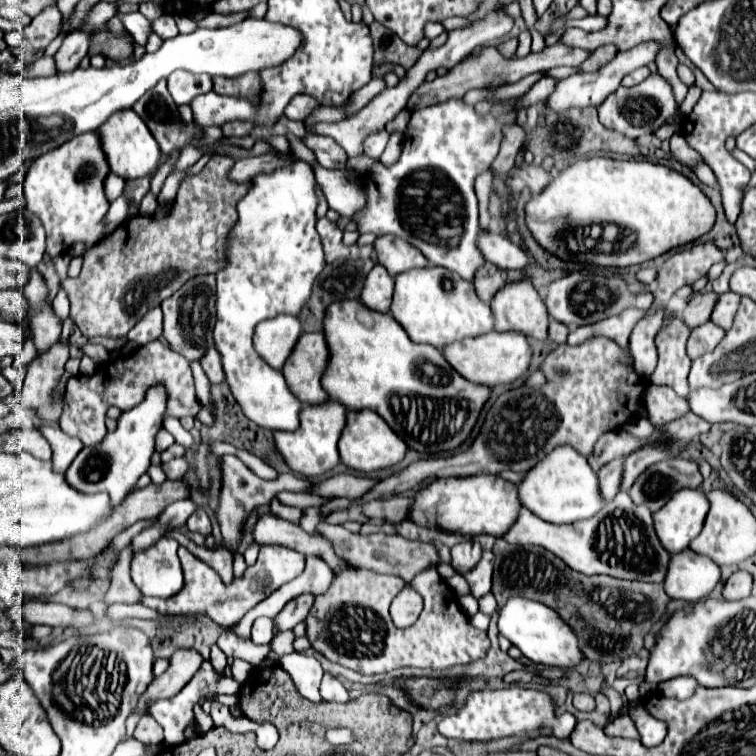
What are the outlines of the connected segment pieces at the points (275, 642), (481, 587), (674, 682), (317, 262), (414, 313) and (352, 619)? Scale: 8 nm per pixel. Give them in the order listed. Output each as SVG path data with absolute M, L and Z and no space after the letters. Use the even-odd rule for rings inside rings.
M287 630L275 634L271 641L272 651L270 652L270 655L268 655L267 658L277 663L280 657L282 657L282 655L294 652L294 639L295 635L292 630Z
M486 551L480 559L480 563L476 565L474 571L470 571L468 575L464 575L470 583L472 595L476 599L480 599L482 595L486 595L492 589L492 567L494 567L494 553Z
M682 675L682 677L676 677L676 679L668 679L668 681L662 681L658 683L658 691L666 697L674 697L674 699L688 699L692 693L694 693L694 687L698 683L688 677L688 675Z
M306 163L262 173L250 181L250 191L238 203L238 223L228 241L228 265L216 273L218 321L216 349L222 355L226 381L242 411L260 427L272 431L298 429L302 403L290 393L284 375L264 363L252 347L254 327L280 313L298 315L312 293L314 279L324 269L320 235L316 233L314 171Z
M424 267L400 273L400 277L396 277L396 293L390 313L412 341L428 343L436 349L466 337L484 335L494 329L490 305L478 299L474 285L444 267Z
M436 567L418 573L410 581L410 587L422 595L424 609L412 627L398 629L390 619L388 607L404 585L406 583L400 577L380 575L368 569L344 569L336 573L330 589L316 597L306 619L312 647L326 659L364 675L386 673L398 667L446 669L486 657L490 647L486 631L480 631L470 623L458 603L458 595L454 595L442 577L438 579Z

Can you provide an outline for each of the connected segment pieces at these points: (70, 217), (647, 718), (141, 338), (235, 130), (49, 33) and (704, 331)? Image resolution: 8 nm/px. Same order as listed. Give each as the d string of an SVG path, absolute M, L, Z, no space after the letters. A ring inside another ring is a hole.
M82 133L64 145L50 149L32 163L24 181L24 193L28 209L44 223L48 237L46 253L50 257L62 255L60 245L66 251L78 241L92 245L104 235L104 219L110 203L104 197L102 181L108 173L110 169L96 133Z
M630 705L630 717L638 727L640 741L646 747L656 747L666 737L666 723L660 719L654 719L650 713L644 711L642 705Z
M156 307L156 309L150 309L136 323L136 327L128 333L128 339L138 345L144 345L144 343L160 339L160 335L162 335L162 309Z
M228 121L228 125L222 125L224 135L250 135L254 125L248 125L248 121Z
M48 7L40 15L36 15L30 25L24 27L24 35L30 41L30 45L34 47L34 51L46 49L50 41L56 39L56 35L60 33L60 19L62 15L58 7Z
M712 321L692 329L690 333L690 339L688 339L688 345L686 345L686 351L688 351L688 357L690 359L696 359L708 351L712 351L724 337L724 329L720 329L718 325L714 325Z

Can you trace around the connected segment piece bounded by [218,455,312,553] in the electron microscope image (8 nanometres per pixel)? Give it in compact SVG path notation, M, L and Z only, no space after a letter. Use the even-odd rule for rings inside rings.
M224 455L222 457L222 473L224 473L224 481L222 481L222 491L220 491L220 507L218 507L218 521L220 521L220 529L222 529L222 537L226 543L226 549L230 553L236 553L236 547L242 541L242 529L246 523L246 517L272 501L272 497L280 491L296 491L296 493L308 493L308 489L312 489L312 483L308 479L300 479L292 473L288 475L280 475L276 481L264 481L260 477L256 477L238 457L234 455Z

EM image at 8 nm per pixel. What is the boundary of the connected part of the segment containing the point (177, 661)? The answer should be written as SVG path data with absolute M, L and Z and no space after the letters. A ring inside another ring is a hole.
M178 649L170 657L170 667L148 685L146 693L140 695L140 701L132 713L150 713L150 707L160 699L172 699L198 671L202 657L196 649Z

